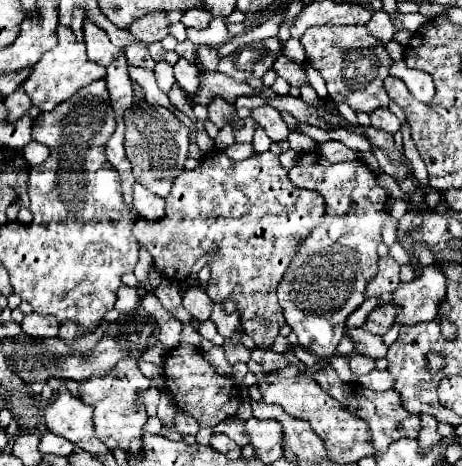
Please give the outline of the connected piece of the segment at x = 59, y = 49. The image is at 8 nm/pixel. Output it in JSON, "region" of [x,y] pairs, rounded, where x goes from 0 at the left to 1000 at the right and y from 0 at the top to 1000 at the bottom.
{"region":[[[128,54],[123,58],[123,79],[128,79],[128,92],[119,105],[102,109],[84,135],[76,139],[76,152],[71,161],[50,178],[50,191],[54,200],[63,204],[67,221],[76,230],[84,230],[89,238],[110,238],[123,221],[132,221],[136,212],[149,212],[154,204],[162,204],[167,191],[201,178],[201,174],[214,174],[214,170],[227,170],[227,144],[201,135],[188,114],[184,114],[184,92],[171,92],[158,75],[158,67],[141,54]]]}

